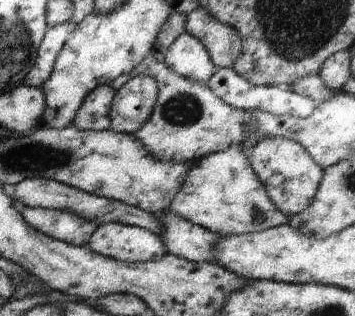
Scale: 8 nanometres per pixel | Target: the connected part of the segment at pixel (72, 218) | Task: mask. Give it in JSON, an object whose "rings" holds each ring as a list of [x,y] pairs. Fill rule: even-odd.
{"rings":[[[23,207],[23,220],[35,230],[52,239],[83,247],[90,241],[91,235],[98,227],[93,221],[78,217],[76,214],[43,207]]]}

